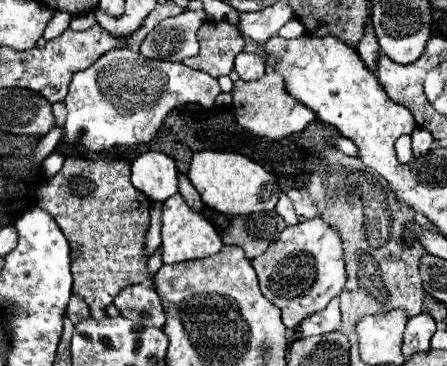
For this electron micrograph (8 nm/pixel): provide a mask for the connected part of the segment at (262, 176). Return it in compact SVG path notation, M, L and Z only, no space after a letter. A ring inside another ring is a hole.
M220 150L196 152L188 168L188 178L206 206L228 216L274 210L280 198L280 186L276 178L272 178L272 174L268 174L260 164L236 152L220 152Z

